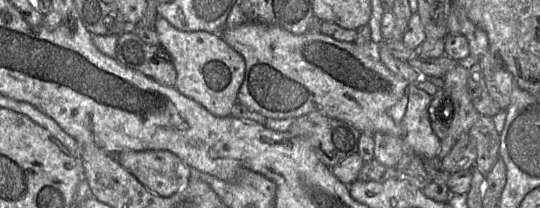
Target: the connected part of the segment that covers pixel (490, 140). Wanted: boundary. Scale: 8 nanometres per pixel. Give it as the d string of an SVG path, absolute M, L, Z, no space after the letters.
M480 115L467 134L476 148L474 167L486 175L499 158L500 133L496 131L492 117Z

